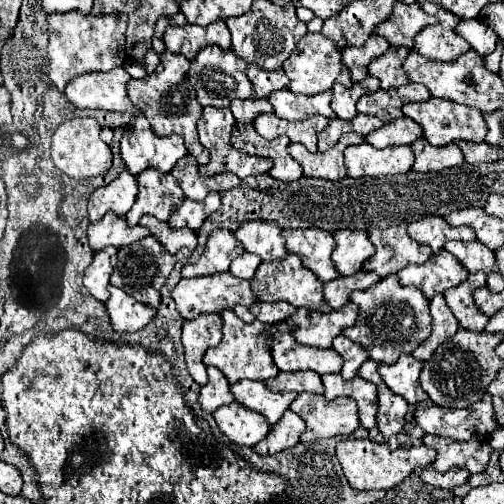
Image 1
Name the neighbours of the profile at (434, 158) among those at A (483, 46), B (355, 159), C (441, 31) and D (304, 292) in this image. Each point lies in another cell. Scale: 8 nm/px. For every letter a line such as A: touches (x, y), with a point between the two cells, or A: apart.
A: apart
B: touches (413, 157)
C: apart
D: apart

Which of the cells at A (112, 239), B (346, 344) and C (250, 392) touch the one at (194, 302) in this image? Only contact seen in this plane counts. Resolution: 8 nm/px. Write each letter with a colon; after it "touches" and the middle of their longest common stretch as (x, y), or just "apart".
A: apart
B: apart
C: apart

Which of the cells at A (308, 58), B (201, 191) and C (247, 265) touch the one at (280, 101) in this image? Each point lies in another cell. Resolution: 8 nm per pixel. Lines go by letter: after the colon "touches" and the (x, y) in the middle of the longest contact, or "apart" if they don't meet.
A: touches (305, 94)
B: apart
C: apart

